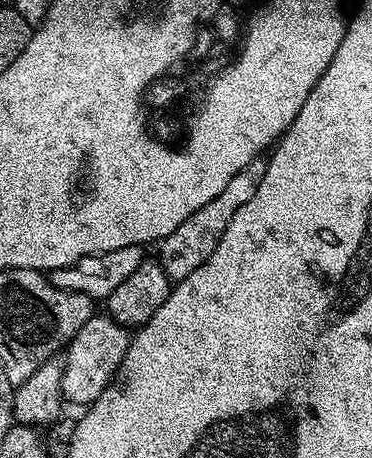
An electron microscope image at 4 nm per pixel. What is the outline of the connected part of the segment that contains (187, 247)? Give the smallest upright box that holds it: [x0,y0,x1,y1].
[159,160,264,284]

